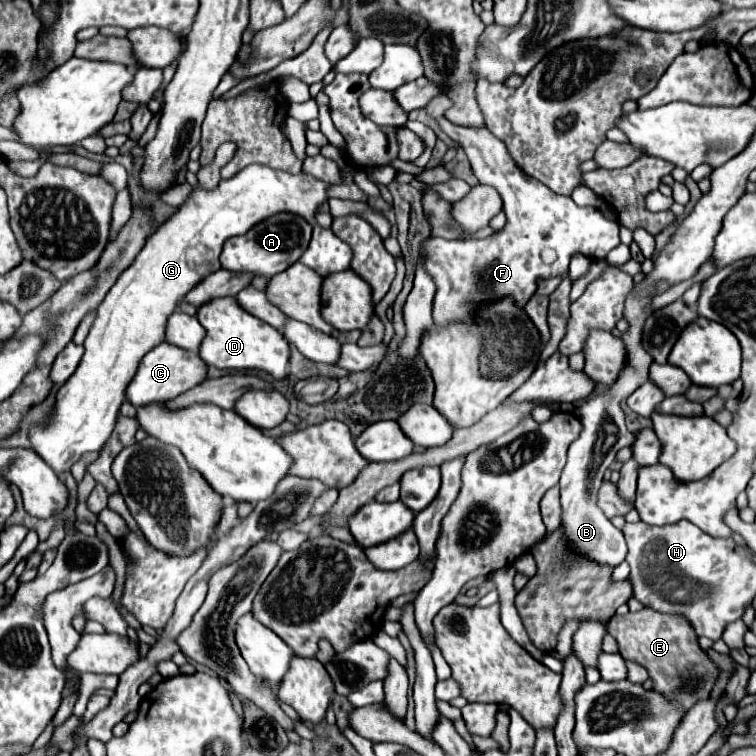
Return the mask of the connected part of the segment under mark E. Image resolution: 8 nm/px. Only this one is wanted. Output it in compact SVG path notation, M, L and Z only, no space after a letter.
M644 608L640 612L628 612L626 616L612 616L608 620L608 632L618 640L622 658L646 666L650 678L654 680L654 690L666 698L676 700L690 710L698 700L710 696L718 670L700 650L698 638L686 618Z

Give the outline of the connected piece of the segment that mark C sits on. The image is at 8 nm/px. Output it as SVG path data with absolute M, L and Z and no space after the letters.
M162 342L154 346L140 362L138 374L132 378L132 382L126 388L126 400L130 400L136 408L150 404L150 402L168 402L170 398L176 398L178 394L198 386L206 380L208 366L202 362L202 358L190 350L182 350L178 346L170 346L168 342Z

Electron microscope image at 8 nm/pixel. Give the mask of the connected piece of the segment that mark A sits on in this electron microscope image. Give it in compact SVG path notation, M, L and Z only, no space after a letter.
M276 214L256 224L250 232L230 238L224 244L224 250L220 256L222 268L232 270L232 272L254 272L258 276L272 278L274 274L298 262L298 258L302 256L302 252L306 250L310 242L310 234L312 234L312 226L304 218L296 214Z

